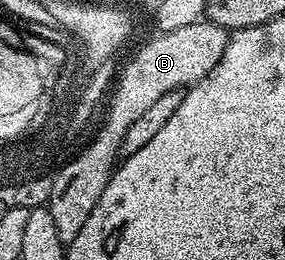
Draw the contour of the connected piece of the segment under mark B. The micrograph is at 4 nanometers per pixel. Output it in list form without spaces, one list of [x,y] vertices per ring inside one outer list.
[[[201,19],[190,23],[190,27],[178,27],[178,31],[166,31],[165,34],[149,36],[144,46],[129,59],[119,70],[114,81],[114,88],[107,98],[108,114],[103,114],[96,130],[97,143],[80,157],[71,168],[60,174],[54,191],[50,191],[46,207],[54,219],[54,227],[58,227],[58,239],[70,242],[78,231],[82,231],[86,219],[90,219],[90,211],[102,199],[102,191],[106,191],[104,181],[108,168],[116,168],[121,156],[120,148],[126,131],[130,131],[134,119],[139,119],[144,112],[162,95],[170,95],[187,90],[197,85],[222,59],[222,51],[228,46],[229,30],[216,26],[214,22]]]

